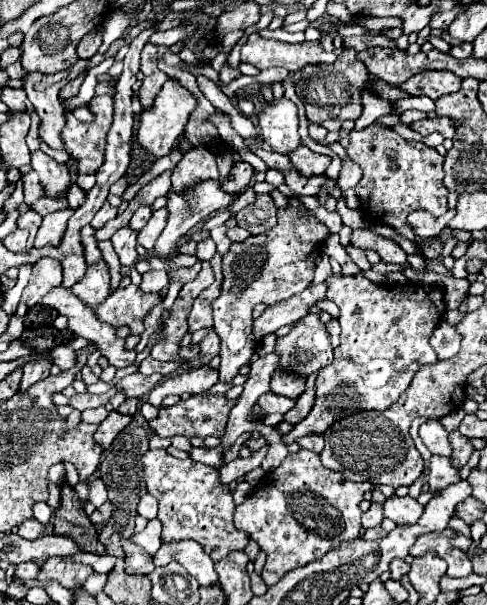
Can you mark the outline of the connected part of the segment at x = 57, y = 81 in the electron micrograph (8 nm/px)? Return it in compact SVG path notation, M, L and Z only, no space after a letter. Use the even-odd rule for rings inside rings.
M152 20L144 21L132 26L129 29L128 36L113 42L104 55L97 53L95 57L91 57L91 59L79 59L79 61L77 61L73 67L69 67L67 71L61 71L61 73L55 73L55 75L29 73L29 75L25 77L25 85L23 85L23 89L25 89L25 93L27 93L27 99L29 99L31 105L35 107L35 113L37 113L39 119L41 119L41 127L39 127L39 137L41 137L41 141L45 141L51 149L65 149L65 145L61 145L61 129L65 127L65 109L63 109L63 105L61 105L61 101L59 101L59 91L67 85L69 79L75 79L81 71L87 71L87 69L91 69L91 67L100 64L104 59L114 57L120 48L129 45L141 31L150 27L152 27Z

